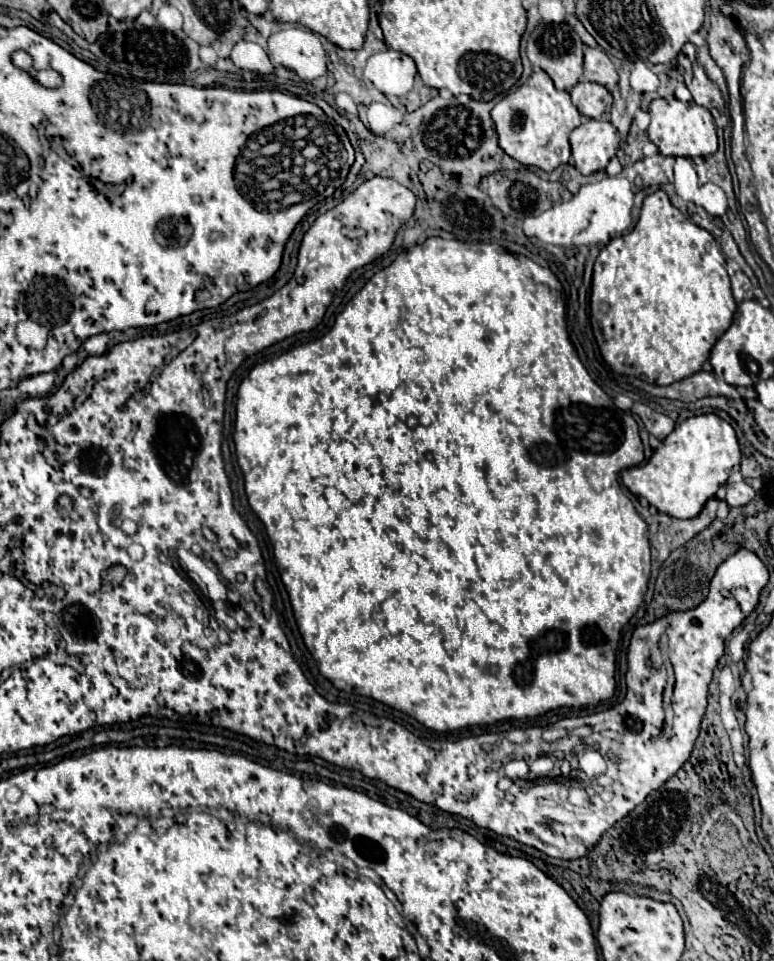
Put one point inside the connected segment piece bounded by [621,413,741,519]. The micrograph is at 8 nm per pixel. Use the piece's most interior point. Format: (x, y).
(695, 460)

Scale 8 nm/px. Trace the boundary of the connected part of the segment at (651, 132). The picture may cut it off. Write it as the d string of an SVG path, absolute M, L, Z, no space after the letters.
M675 97L671 99L655 99L649 105L649 115L651 123L647 129L649 139L659 147L661 155L667 157L705 157L717 151L717 133L715 133L715 123L711 113L695 105L693 101L683 103L677 101Z

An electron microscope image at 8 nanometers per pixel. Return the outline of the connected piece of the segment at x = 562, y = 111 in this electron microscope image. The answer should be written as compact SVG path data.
M533 69L527 83L511 91L491 109L491 119L499 137L499 147L523 165L535 165L551 173L571 157L569 133L581 125L581 113L571 103L567 91L557 91L551 77L543 69Z

